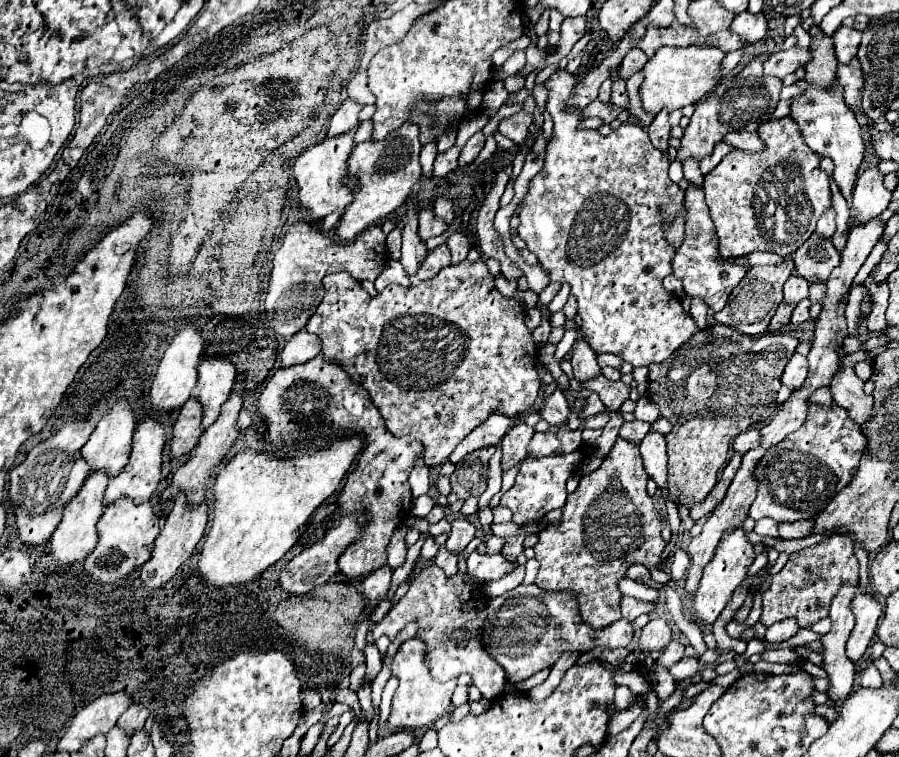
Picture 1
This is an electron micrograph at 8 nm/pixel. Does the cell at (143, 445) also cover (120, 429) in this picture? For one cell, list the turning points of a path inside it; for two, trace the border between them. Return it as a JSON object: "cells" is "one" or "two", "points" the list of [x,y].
{"cells":"two","points":[[109,479],[116,479],[116,476],[126,467],[129,453],[131,452],[133,433],[137,428],[138,422]]}

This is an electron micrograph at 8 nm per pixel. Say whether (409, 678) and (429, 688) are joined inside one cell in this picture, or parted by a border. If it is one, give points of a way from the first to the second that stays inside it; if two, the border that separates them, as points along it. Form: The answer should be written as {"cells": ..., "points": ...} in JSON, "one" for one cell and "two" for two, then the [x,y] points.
{"cells":"one","points":[[419,678]]}

